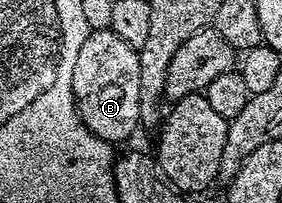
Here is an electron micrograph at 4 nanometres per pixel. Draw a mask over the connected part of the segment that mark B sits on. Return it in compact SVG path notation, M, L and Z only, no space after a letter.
M112 29L91 30L72 67L72 92L82 123L96 136L111 144L132 137L142 117L138 52Z

